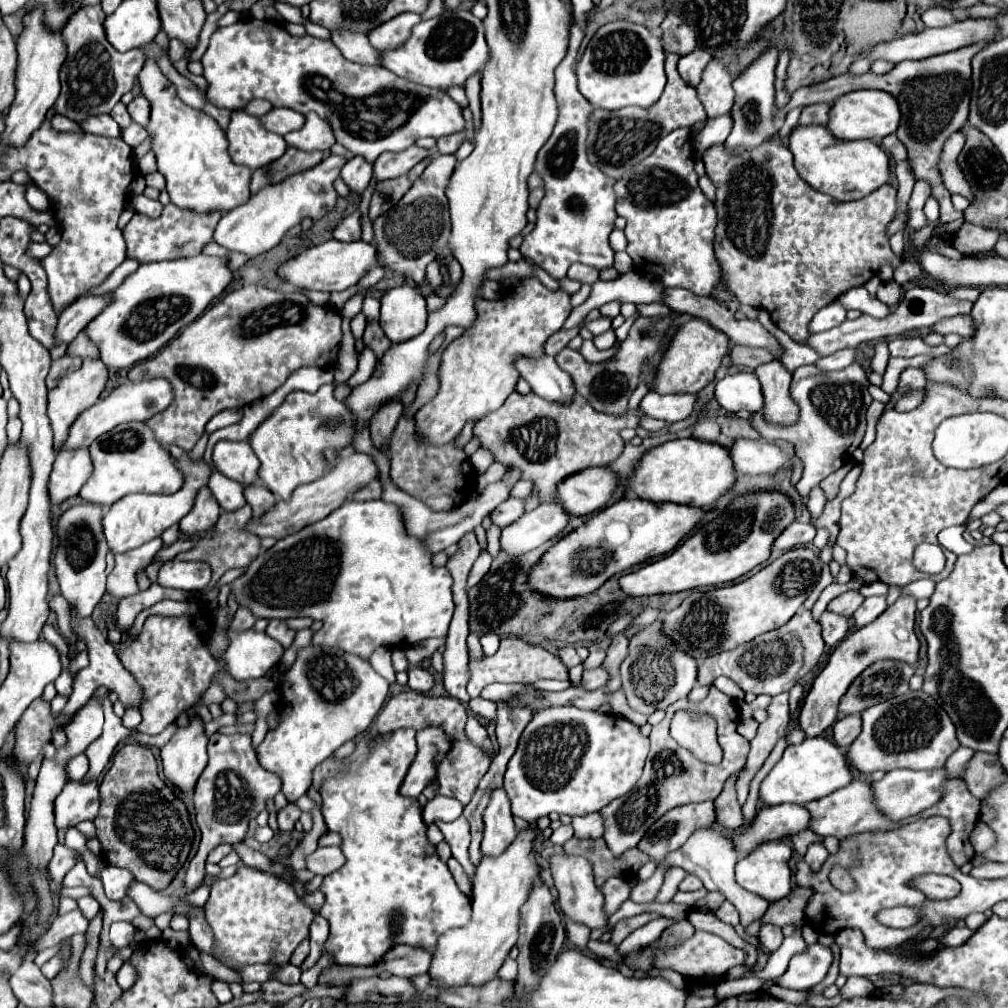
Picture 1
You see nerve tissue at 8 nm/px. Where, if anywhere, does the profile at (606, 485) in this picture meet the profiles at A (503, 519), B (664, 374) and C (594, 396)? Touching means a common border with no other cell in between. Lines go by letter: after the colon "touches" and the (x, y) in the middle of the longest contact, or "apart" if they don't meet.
A: apart
B: apart
C: apart

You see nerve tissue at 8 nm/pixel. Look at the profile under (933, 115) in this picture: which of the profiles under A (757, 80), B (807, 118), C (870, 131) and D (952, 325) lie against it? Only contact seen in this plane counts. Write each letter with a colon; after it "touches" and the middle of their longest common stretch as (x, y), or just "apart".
A: touches (773, 116)
B: touches (817, 103)
C: touches (882, 90)
D: apart

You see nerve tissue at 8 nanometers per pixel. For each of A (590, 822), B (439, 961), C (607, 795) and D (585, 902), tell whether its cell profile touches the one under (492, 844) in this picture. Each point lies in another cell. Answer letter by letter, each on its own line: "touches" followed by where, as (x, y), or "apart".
A: apart
B: touches (504, 849)
C: touches (508, 800)
D: apart

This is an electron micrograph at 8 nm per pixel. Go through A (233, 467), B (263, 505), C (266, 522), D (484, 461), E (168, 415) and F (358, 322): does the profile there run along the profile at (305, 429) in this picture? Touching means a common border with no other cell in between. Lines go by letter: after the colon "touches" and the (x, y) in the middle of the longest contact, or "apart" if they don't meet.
A: touches (256, 458)
B: touches (269, 490)
C: touches (303, 484)
D: apart
E: touches (341, 329)
F: touches (351, 330)

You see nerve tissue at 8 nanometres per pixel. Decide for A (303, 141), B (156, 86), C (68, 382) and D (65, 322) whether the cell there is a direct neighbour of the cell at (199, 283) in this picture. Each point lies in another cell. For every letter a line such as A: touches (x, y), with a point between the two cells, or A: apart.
A: apart
B: apart
C: touches (104, 362)
D: touches (100, 313)

